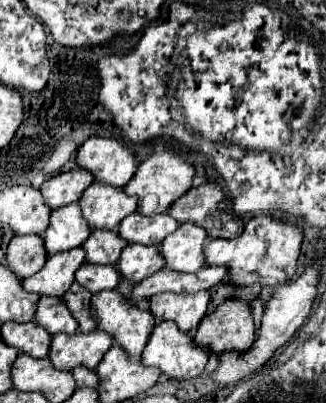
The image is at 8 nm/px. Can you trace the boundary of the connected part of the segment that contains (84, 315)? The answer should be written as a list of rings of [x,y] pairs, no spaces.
[[[74,282],[72,288],[64,294],[64,302],[70,308],[72,316],[78,320],[80,332],[96,330],[96,320],[92,318],[92,312],[90,312],[90,298],[92,298],[92,292],[82,288],[78,282]]]

